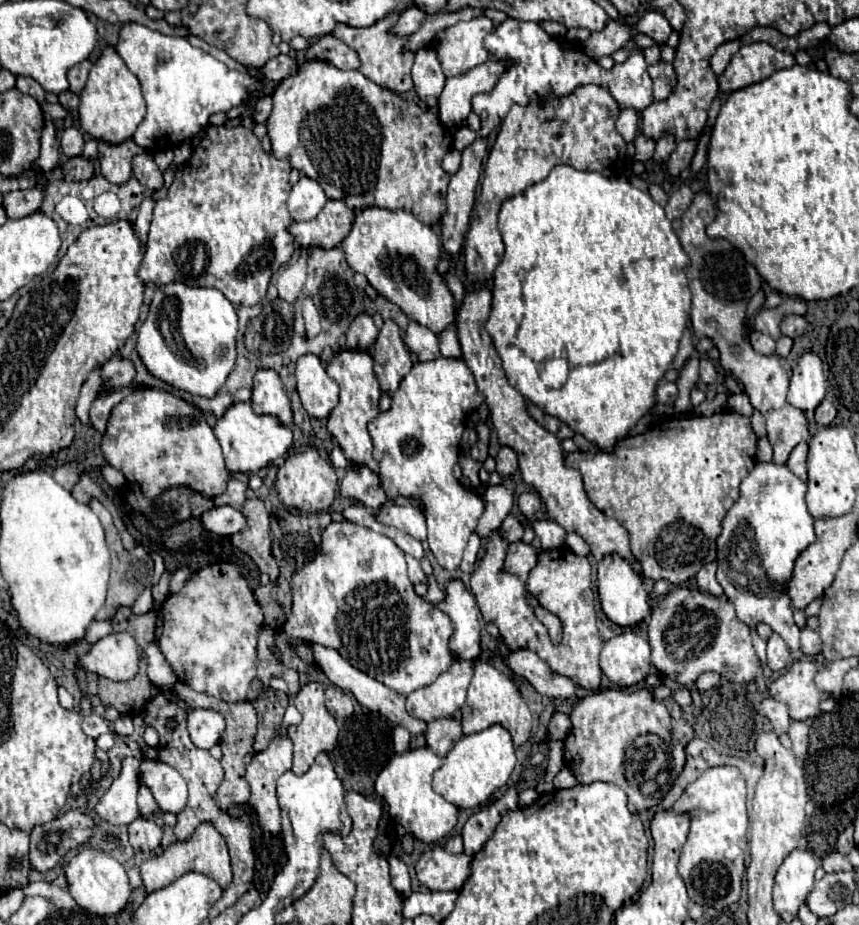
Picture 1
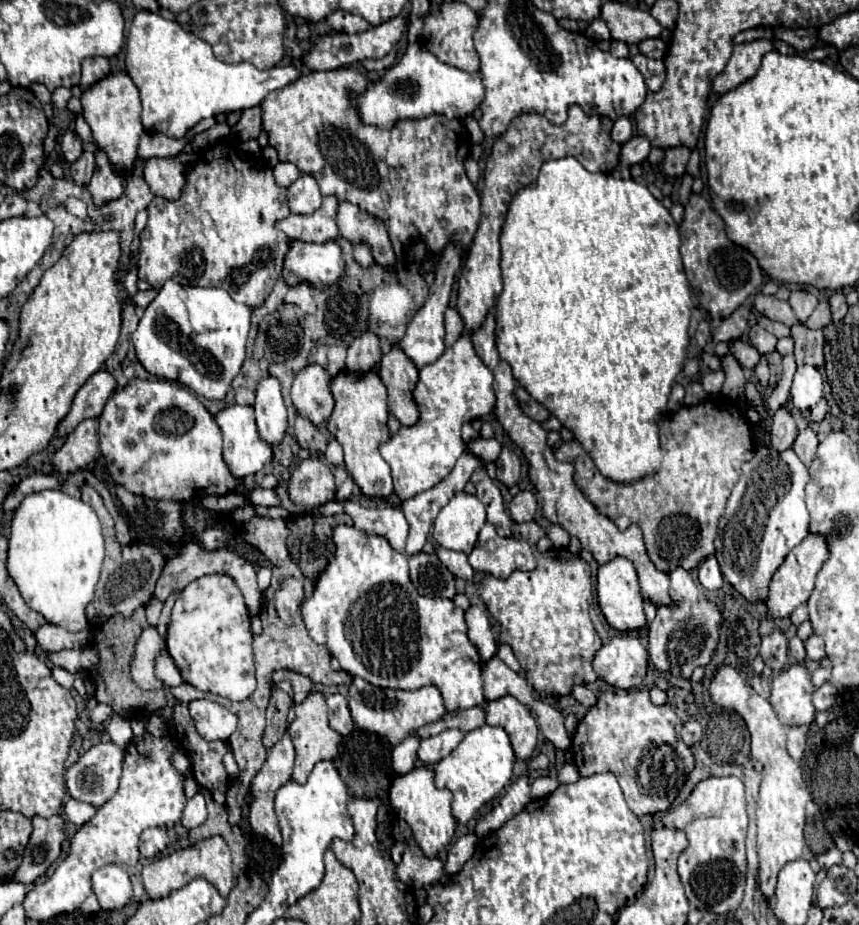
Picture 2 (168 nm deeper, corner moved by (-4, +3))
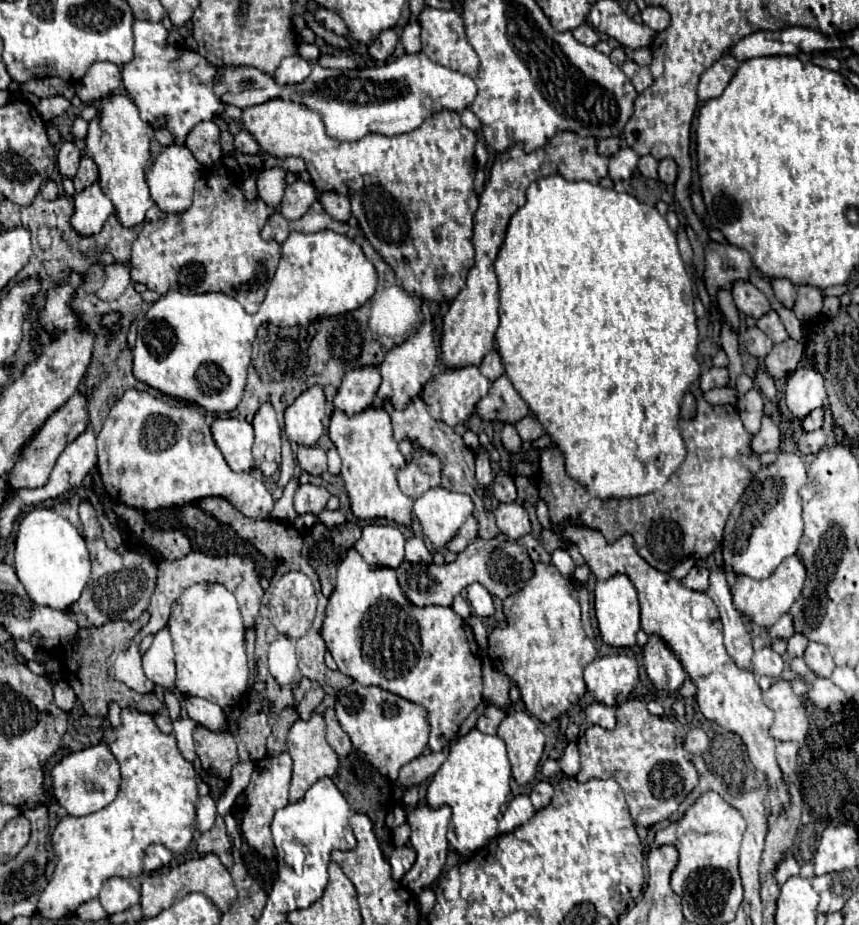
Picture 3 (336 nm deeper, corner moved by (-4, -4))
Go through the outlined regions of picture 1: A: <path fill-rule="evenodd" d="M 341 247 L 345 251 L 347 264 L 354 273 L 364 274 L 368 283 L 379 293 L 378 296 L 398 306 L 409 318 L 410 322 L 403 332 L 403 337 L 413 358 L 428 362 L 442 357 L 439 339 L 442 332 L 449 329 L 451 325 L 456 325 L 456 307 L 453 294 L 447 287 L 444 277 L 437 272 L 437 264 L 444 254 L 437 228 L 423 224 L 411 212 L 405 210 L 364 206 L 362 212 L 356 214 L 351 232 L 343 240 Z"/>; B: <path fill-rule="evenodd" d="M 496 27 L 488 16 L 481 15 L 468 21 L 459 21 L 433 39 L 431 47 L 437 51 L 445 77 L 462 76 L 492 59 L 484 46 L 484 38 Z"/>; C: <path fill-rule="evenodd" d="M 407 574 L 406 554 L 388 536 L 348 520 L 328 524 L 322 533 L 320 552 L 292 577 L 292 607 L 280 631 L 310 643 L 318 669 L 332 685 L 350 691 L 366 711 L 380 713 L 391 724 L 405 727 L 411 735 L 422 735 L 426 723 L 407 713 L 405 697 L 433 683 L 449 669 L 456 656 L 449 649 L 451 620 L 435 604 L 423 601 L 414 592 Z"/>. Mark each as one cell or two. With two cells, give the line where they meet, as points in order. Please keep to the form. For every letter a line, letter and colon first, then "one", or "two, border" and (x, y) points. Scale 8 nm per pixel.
A: two, border (410, 321), (416, 321), (424, 325), (438, 340)
B: one
C: two, border (310, 643), (333, 647), (352, 665), (368, 673), (394, 691), (397, 691), (404, 698)

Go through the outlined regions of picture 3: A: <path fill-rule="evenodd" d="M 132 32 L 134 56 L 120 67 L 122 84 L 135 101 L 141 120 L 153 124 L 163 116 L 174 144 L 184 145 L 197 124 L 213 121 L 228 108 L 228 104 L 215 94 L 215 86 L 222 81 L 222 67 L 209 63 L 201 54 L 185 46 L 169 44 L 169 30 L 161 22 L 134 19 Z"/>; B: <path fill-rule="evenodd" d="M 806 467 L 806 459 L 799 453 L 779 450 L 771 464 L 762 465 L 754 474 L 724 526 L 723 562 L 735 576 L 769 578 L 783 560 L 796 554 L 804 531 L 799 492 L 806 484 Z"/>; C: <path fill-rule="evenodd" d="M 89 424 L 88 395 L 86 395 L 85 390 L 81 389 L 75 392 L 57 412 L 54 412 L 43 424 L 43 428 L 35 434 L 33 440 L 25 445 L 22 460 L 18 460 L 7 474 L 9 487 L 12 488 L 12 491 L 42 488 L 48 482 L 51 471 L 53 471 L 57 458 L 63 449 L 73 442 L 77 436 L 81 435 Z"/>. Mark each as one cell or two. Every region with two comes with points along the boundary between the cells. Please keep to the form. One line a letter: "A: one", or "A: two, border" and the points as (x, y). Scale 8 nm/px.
A: one
B: one
C: one

